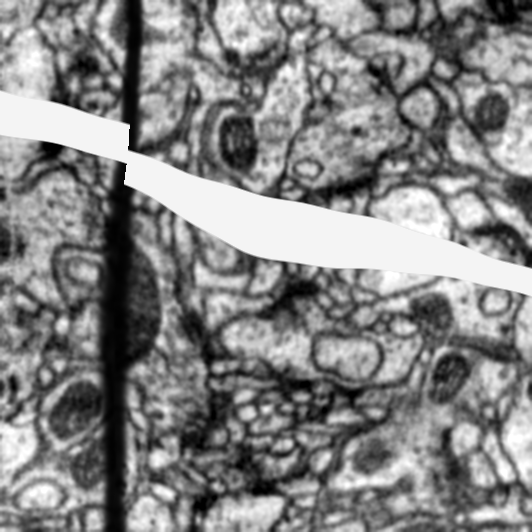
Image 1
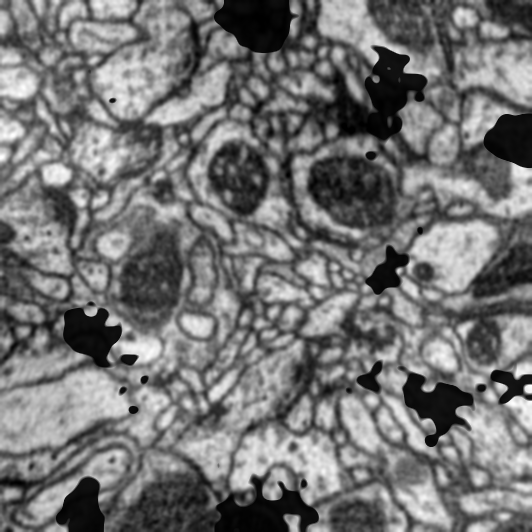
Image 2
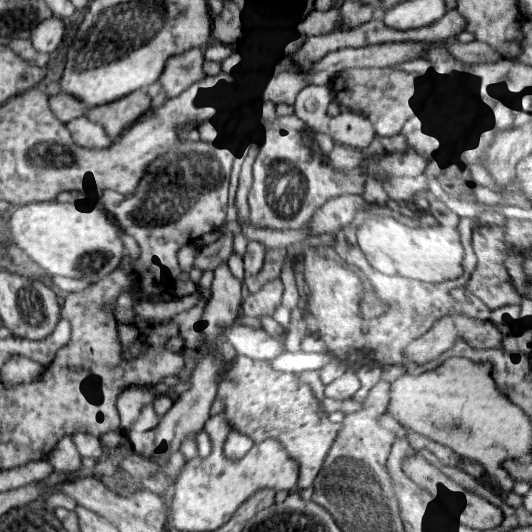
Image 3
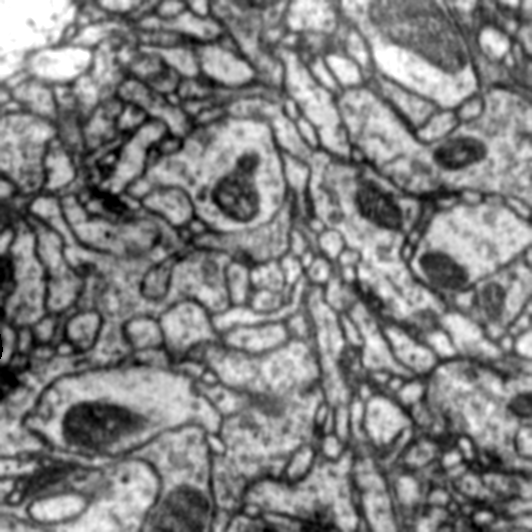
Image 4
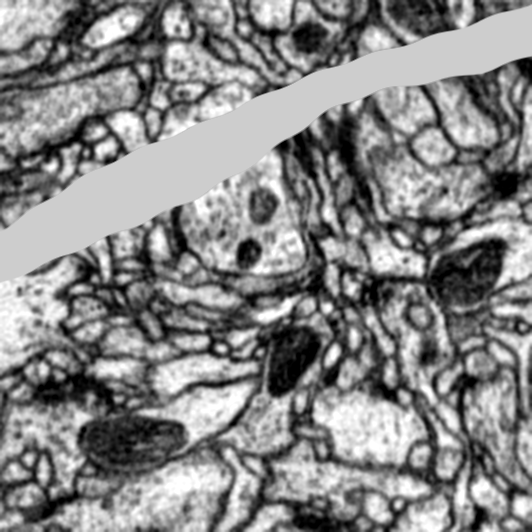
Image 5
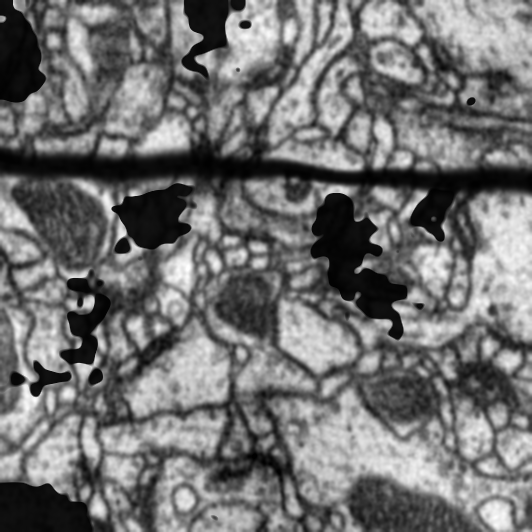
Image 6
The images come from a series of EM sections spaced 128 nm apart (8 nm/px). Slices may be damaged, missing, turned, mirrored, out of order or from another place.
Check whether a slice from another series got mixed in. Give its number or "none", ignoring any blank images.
none

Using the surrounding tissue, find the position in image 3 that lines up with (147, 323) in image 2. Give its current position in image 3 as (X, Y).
(408, 337)

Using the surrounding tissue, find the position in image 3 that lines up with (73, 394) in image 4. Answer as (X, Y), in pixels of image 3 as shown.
(476, 393)

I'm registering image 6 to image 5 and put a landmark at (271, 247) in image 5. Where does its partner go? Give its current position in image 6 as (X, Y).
(277, 186)

